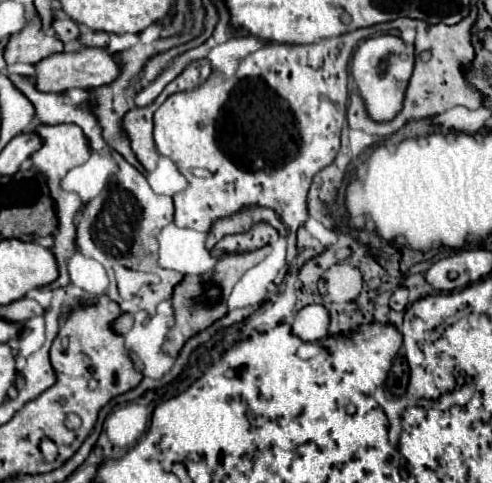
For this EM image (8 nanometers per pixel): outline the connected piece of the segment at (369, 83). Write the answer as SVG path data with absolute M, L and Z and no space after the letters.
M391 34L373 36L357 46L351 60L351 74L373 120L391 120L401 110L403 94L413 72L413 62L415 62L415 46L403 42L399 36Z

